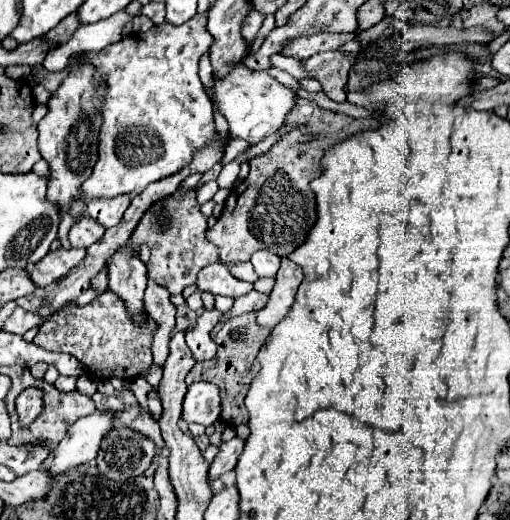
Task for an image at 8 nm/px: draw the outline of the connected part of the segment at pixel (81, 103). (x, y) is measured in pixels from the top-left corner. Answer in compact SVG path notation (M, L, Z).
M74 64L56 94L48 102L48 114L38 124L38 148L42 158L48 162L48 192L46 198L56 206L62 206L62 214L70 212L70 202L78 198L78 186L92 174L98 158L98 104L104 90L94 88L94 66Z

